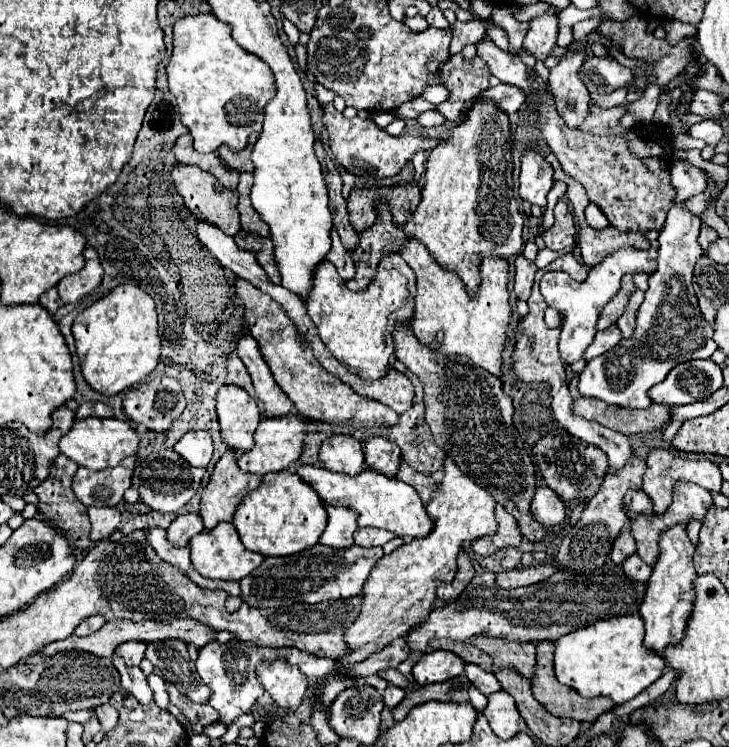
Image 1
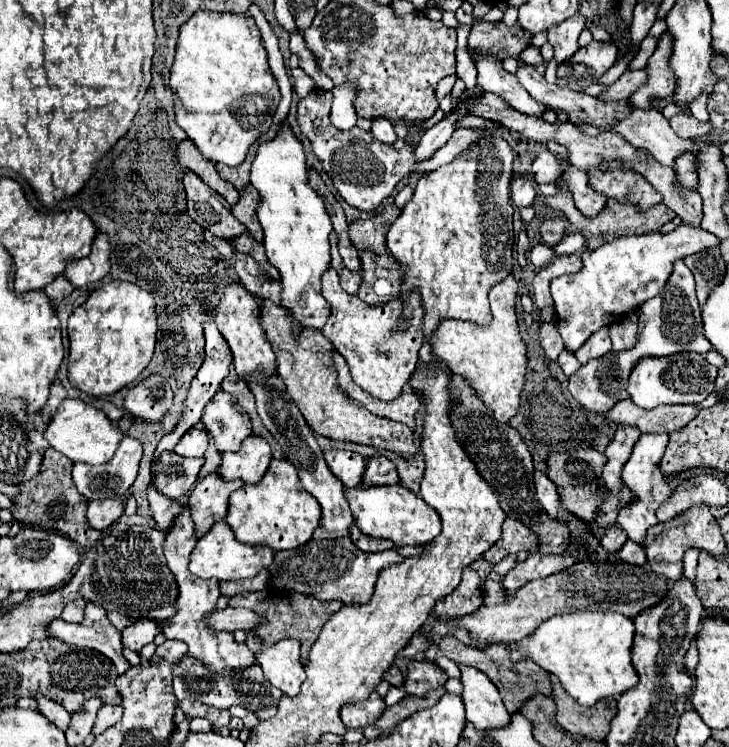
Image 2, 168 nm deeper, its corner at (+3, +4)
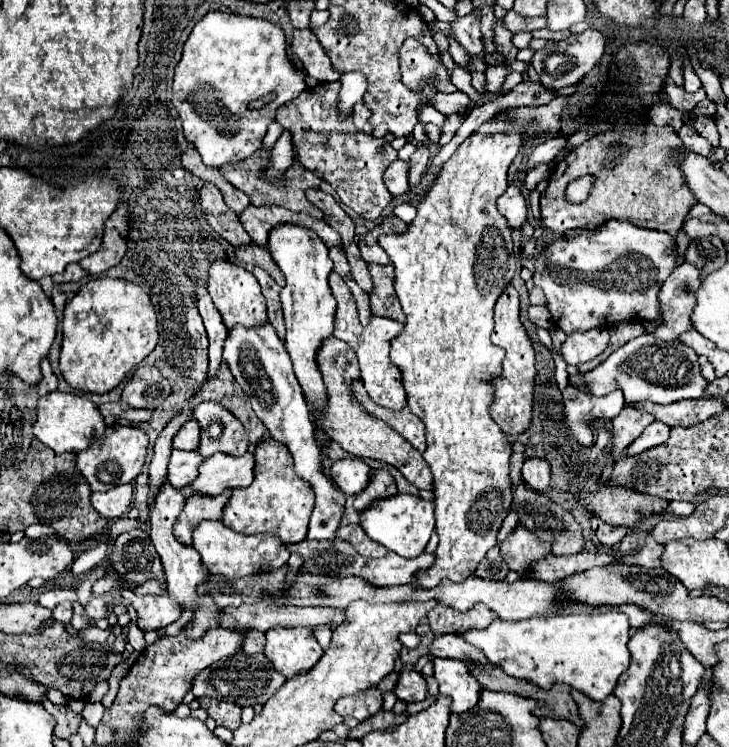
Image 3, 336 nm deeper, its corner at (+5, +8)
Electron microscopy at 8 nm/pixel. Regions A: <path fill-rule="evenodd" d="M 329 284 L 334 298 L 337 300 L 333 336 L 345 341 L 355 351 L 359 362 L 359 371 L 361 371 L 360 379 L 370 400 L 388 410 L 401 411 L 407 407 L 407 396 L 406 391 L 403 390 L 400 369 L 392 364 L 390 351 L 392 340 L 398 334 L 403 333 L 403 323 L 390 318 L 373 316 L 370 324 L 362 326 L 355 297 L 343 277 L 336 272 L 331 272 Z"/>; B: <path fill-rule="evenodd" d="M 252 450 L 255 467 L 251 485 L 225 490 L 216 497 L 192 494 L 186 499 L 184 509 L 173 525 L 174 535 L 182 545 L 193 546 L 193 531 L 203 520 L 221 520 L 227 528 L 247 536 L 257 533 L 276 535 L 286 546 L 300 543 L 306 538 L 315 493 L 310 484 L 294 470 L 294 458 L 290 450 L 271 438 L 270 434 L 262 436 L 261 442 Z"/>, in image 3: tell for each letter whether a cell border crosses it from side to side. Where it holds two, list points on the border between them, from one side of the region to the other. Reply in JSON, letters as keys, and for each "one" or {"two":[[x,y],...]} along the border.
{"A":"one","B":{"two":[[232,490],[227,503],[223,507],[221,519]]}}

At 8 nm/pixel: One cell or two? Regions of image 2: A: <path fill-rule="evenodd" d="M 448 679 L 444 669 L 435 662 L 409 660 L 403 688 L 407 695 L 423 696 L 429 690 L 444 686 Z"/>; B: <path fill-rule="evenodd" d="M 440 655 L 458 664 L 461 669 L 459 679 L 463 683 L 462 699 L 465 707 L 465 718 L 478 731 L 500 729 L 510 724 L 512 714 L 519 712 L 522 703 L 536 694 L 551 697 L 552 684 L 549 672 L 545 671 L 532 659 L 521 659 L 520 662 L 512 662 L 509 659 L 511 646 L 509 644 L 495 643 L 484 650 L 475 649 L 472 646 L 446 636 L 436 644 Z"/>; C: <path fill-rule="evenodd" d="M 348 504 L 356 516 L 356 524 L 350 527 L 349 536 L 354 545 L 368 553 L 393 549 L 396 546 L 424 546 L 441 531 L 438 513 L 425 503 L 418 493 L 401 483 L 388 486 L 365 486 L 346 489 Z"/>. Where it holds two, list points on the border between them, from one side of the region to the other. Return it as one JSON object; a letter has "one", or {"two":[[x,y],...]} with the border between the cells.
{"A":"one","B":{"two":[[459,666],[466,664],[479,669],[497,688],[503,705],[512,713]]},"C":{"two":[[355,525],[372,537],[389,538],[394,544]]}}

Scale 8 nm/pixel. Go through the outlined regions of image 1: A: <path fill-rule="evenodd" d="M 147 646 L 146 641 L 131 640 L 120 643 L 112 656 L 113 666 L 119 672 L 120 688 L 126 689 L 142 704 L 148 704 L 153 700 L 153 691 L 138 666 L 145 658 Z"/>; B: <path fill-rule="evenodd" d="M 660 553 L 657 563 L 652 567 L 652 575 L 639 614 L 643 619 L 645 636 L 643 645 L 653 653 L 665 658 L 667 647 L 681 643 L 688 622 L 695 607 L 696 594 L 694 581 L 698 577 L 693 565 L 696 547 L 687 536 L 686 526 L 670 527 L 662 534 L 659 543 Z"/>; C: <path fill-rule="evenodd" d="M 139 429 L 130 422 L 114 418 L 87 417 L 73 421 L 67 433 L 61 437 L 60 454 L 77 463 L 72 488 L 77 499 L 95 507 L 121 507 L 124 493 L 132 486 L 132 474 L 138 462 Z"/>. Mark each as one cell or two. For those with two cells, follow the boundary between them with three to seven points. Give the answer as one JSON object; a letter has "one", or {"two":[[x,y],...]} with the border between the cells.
{"A":{"two":[[113,652],[128,665],[137,666]]},"B":"one","C":{"two":[[136,454],[127,456],[114,467],[92,469],[82,465],[78,466]]}}

